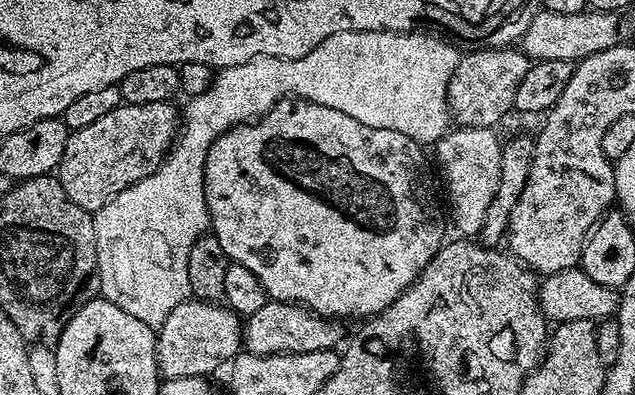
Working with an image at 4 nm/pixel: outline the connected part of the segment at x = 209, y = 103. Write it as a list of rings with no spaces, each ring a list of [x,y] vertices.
[[[346,31],[345,33],[335,33],[326,38],[318,47],[314,47],[314,51],[310,51],[310,55],[302,55],[302,59],[286,59],[284,61],[280,57],[255,57],[241,65],[219,70],[213,76],[208,89],[202,91],[202,95],[187,98],[186,104],[188,106],[182,109],[182,128],[179,130],[168,156],[165,157],[164,162],[158,167],[158,171],[154,171],[150,175],[146,175],[146,179],[142,179],[138,183],[126,187],[126,191],[122,191],[114,199],[110,199],[110,203],[106,203],[100,209],[95,210],[96,252],[94,260],[96,260],[96,263],[94,262],[94,265],[98,270],[99,292],[103,297],[110,303],[122,307],[122,311],[127,311],[129,315],[134,315],[134,319],[142,319],[142,323],[153,327],[158,327],[162,324],[166,319],[166,315],[170,315],[170,311],[174,311],[174,307],[178,307],[178,303],[189,300],[188,256],[190,255],[190,247],[194,247],[194,243],[199,237],[205,236],[210,229],[208,208],[206,207],[206,191],[204,190],[204,164],[206,163],[206,155],[213,143],[226,130],[232,128],[234,125],[251,123],[263,117],[265,113],[271,111],[278,102],[285,100],[289,95],[302,101],[322,103],[322,107],[334,107],[334,111],[342,111],[346,115],[350,115],[350,119],[358,119],[358,123],[366,123],[366,127],[382,127],[386,131],[399,131],[402,135],[420,142],[421,146],[424,147],[431,146],[433,143],[439,141],[450,129],[448,84],[454,75],[454,67],[458,67],[461,54],[459,52],[456,53],[455,47],[450,42],[443,41],[440,37],[431,37],[428,33],[420,32],[383,33],[382,31]]]

